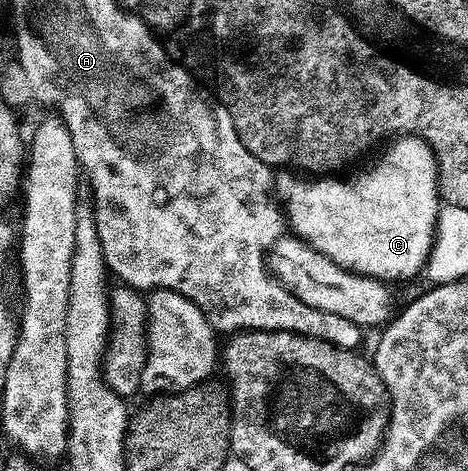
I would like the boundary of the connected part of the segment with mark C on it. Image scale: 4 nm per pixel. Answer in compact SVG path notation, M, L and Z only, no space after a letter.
M401 136L388 148L373 170L368 170L357 178L348 178L345 182L339 182L341 179L336 176L328 176L323 180L284 176L288 178L278 182L278 198L286 211L286 222L291 233L305 245L322 252L343 270L393 284L392 282L404 282L407 278L416 278L425 273L428 259L435 248L442 199L440 166L436 162L436 153L423 138Z

